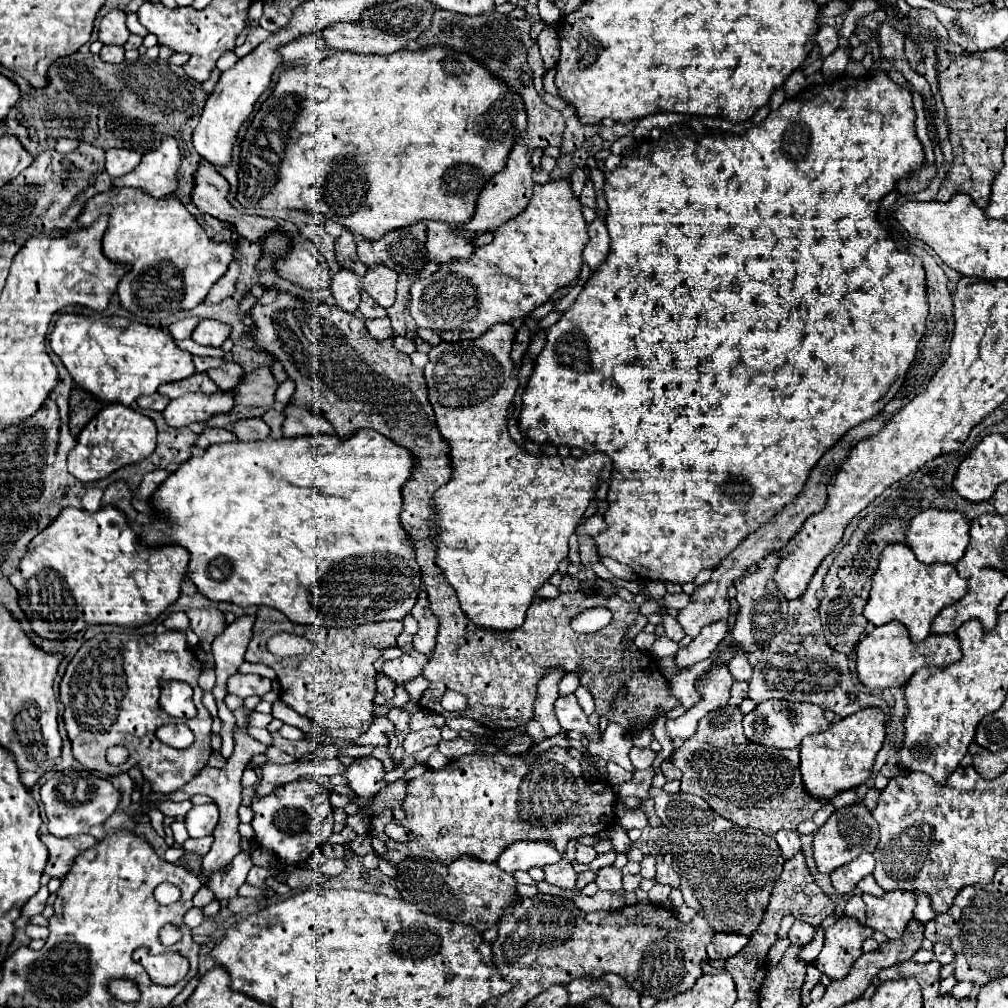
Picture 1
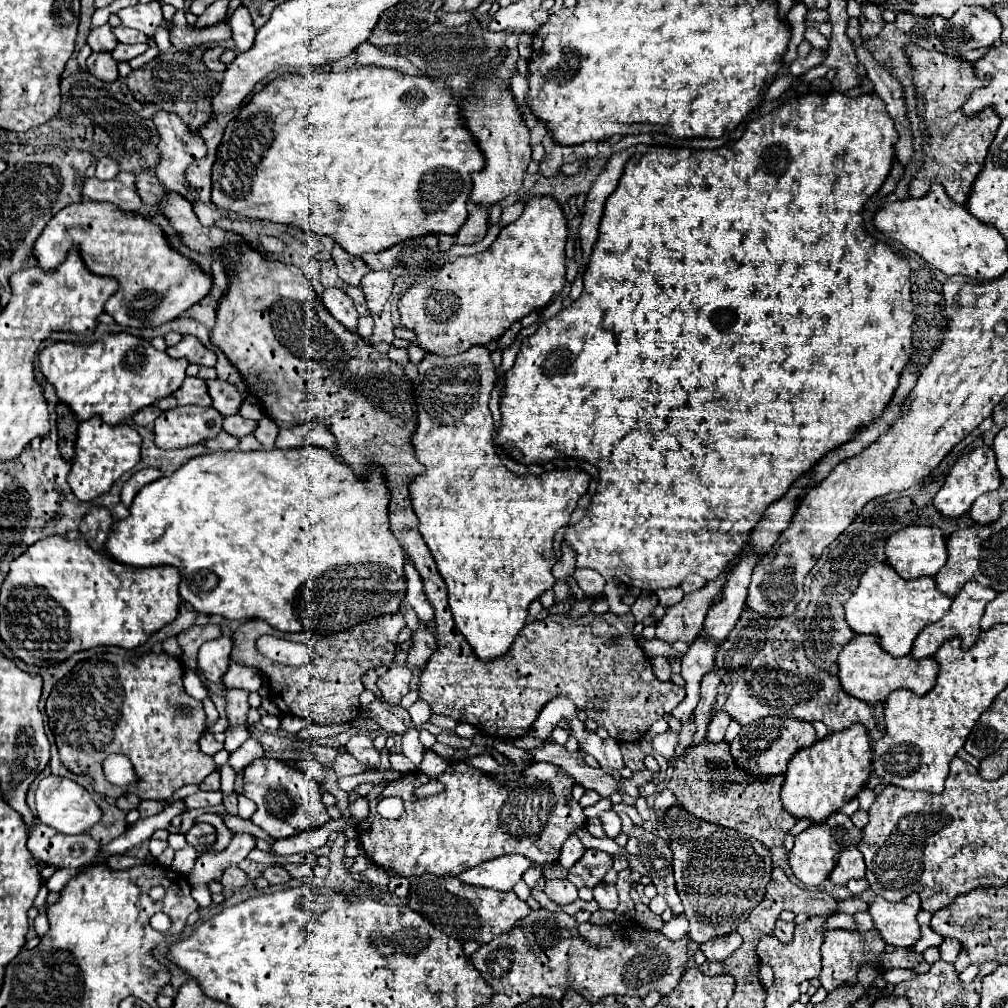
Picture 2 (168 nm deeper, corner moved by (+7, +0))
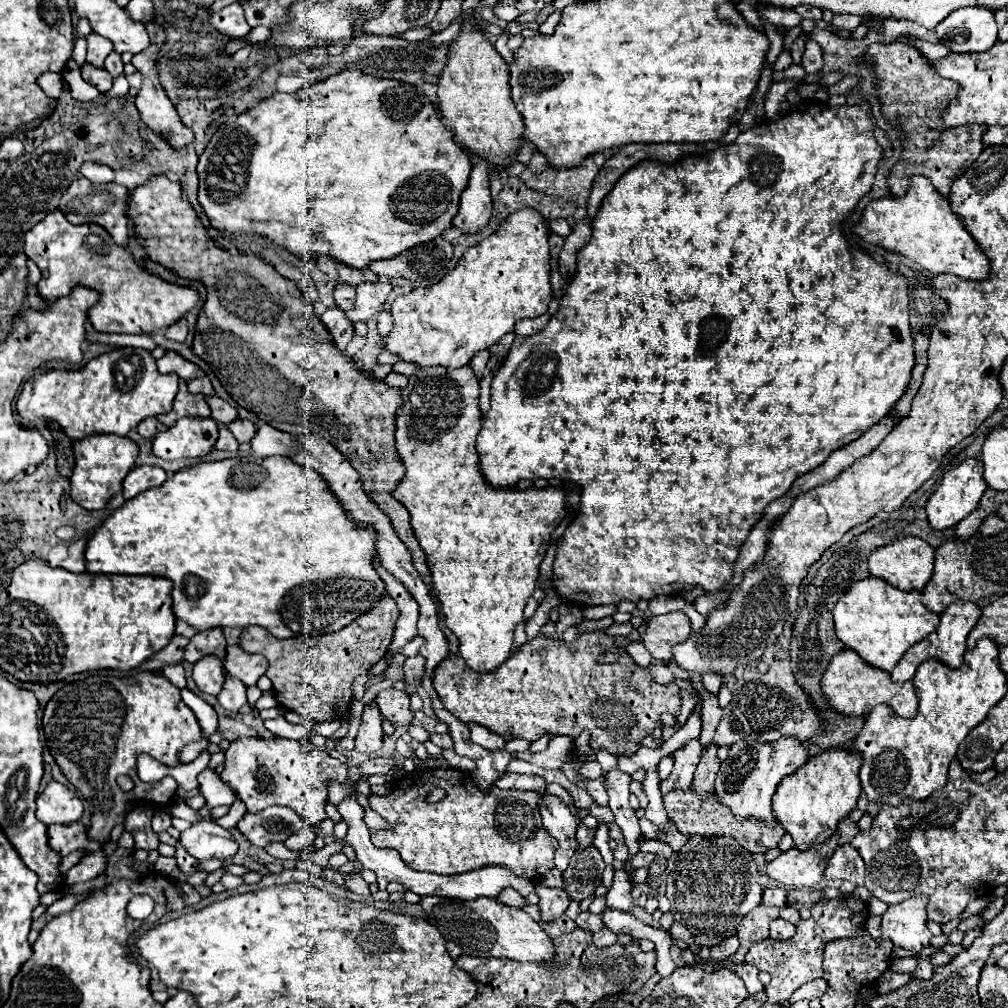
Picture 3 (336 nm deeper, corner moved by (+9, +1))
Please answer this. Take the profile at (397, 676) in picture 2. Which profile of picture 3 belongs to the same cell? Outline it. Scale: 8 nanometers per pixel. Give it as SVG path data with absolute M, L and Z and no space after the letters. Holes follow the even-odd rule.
M384 689L378 693L376 697L376 705L380 709L380 713L396 727L402 727L402 725L410 725L412 721L412 711L410 711L410 697L406 691L400 691L400 689Z

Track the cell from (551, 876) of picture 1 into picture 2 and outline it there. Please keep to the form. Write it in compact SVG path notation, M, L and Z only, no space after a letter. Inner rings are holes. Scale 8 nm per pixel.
M548 880L544 892L552 902L560 906L566 906L578 898L578 890L568 880Z

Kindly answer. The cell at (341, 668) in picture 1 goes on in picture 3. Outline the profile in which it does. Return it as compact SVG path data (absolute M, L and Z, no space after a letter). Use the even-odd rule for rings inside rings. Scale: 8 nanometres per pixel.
M384 595L384 601L380 601L368 613L364 613L362 617L352 621L352 625L346 625L344 629L340 629L336 633L322 635L322 637L306 637L306 639L298 641L298 639L276 639L264 627L246 627L240 635L238 645L248 653L260 653L268 659L266 677L272 681L272 685L274 685L272 693L284 709L288 709L288 711L294 709L298 715L312 719L316 723L336 721L336 719L342 721L348 717L348 711L350 711L352 683L356 681L356 677L368 673L372 669L372 665L376 665L388 653L388 645L392 643L392 635L394 635L398 617L400 617L400 611L398 611L396 603L392 601L392 597Z

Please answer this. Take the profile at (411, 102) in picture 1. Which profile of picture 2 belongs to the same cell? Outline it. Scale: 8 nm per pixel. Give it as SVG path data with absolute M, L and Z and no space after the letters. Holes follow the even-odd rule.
M360 66L356 70L346 70L346 72L284 74L272 84L268 84L262 92L254 94L254 98L238 112L238 116L228 122L212 170L212 202L216 208L232 210L246 218L268 220L284 226L298 226L304 232L330 236L348 254L362 256L366 252L388 250L398 242L420 238L426 234L456 234L468 216L466 202L472 192L470 174L482 170L482 166L484 166L484 156L476 146L472 134L464 126L458 98L446 86L442 86L442 82L436 82L430 76L408 76L378 66L374 68Z

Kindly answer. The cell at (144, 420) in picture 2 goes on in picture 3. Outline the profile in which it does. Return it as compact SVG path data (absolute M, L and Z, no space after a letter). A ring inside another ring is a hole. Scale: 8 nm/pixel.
M146 417L144 421L140 421L140 425L136 427L136 431L142 435L142 437L154 437L160 429L164 429L166 425L162 425L156 417Z

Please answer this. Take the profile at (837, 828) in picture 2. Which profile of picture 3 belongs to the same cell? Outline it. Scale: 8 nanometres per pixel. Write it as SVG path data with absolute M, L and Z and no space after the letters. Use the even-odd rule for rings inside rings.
M834 833L824 843L812 845L806 851L792 847L766 865L766 875L788 889L814 889L822 881L826 865L838 847L838 841L840 835Z

